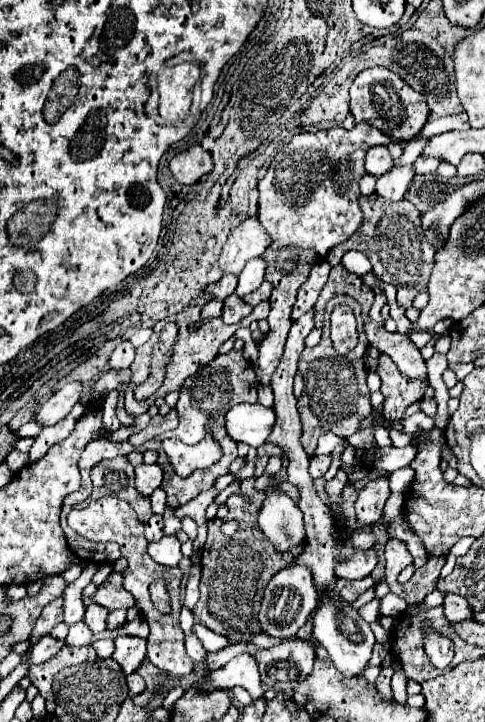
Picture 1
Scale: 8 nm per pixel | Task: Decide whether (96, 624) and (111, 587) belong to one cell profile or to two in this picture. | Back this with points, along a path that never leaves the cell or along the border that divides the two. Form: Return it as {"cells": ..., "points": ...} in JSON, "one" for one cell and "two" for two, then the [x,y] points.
{"cells":"two","points":[[86,606],[89,606],[90,604],[102,605],[103,607],[106,607],[110,612]]}

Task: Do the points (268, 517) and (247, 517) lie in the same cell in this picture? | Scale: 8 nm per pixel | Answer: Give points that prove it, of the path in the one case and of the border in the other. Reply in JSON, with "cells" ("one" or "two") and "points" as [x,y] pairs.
{"cells":"two","points":[[262,491],[264,499],[259,509],[257,525],[261,533],[267,538],[267,541],[271,542],[273,549],[276,549],[277,553],[284,554]]}

